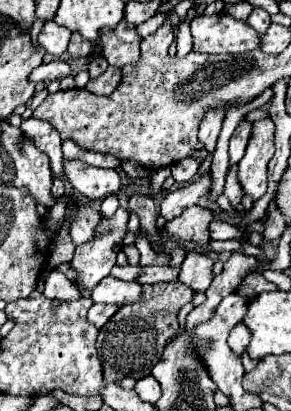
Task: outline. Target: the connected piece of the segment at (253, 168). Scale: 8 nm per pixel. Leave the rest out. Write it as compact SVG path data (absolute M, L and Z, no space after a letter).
M261 119L253 123L247 153L239 161L239 183L247 195L259 199L267 191L267 163L273 157L273 121Z

